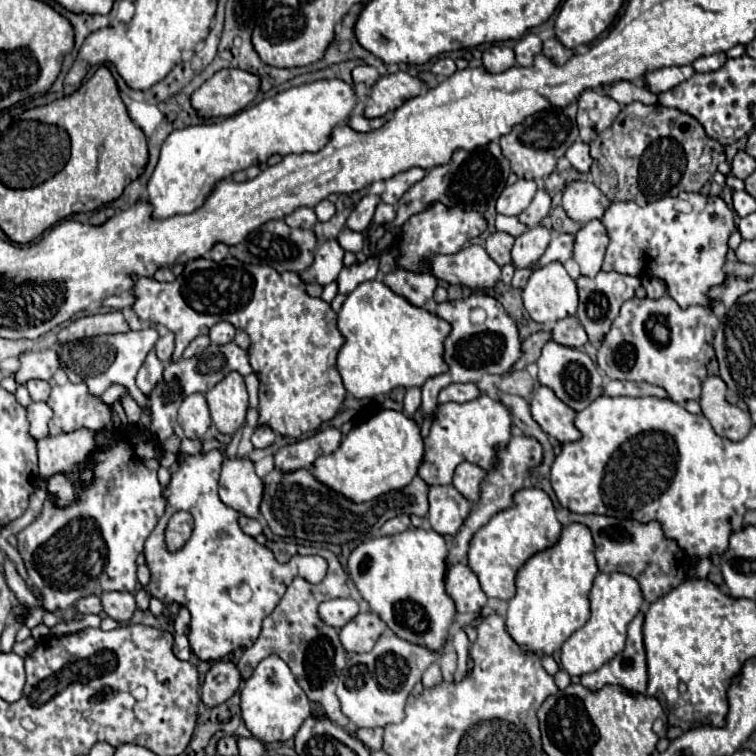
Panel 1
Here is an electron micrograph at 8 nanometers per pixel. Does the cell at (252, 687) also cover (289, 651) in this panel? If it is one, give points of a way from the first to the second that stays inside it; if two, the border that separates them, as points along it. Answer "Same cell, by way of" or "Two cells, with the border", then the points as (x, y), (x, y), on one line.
Two cells, with the border (242, 681), (247, 680), (251, 676), (252, 671), (255, 670), (257, 664), (263, 658), (276, 654), (289, 665), (297, 684), (303, 689), (304, 693)

